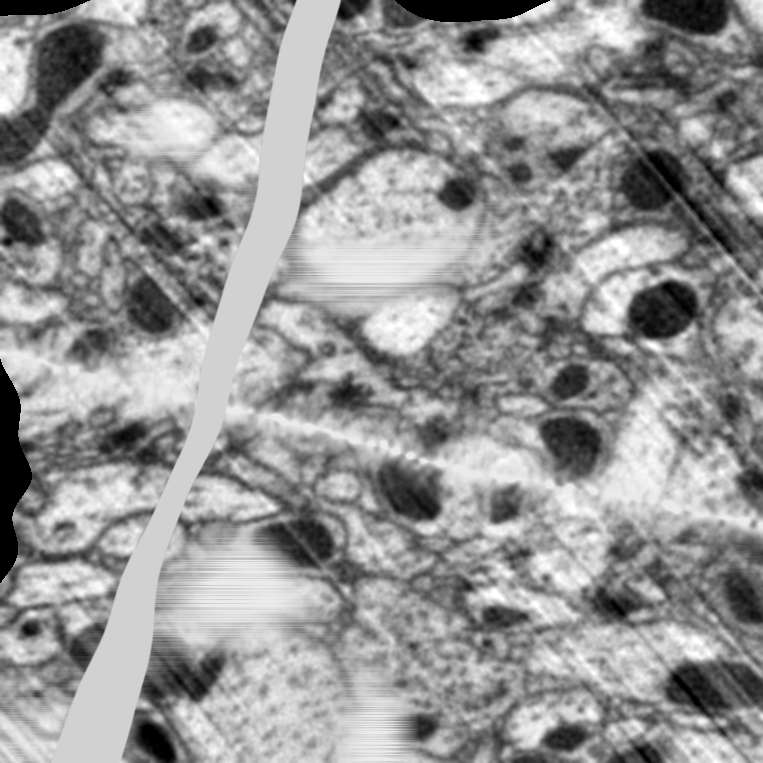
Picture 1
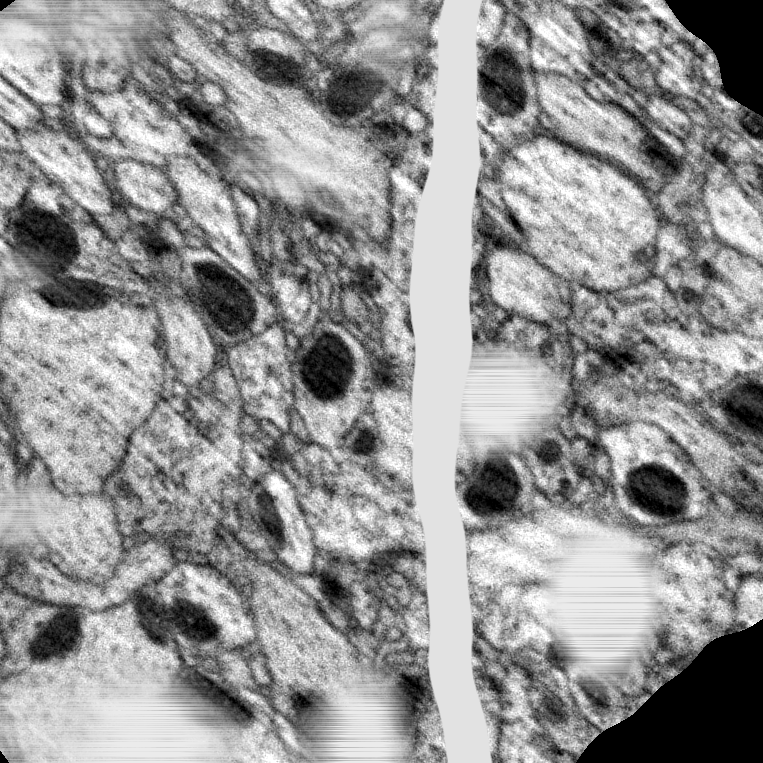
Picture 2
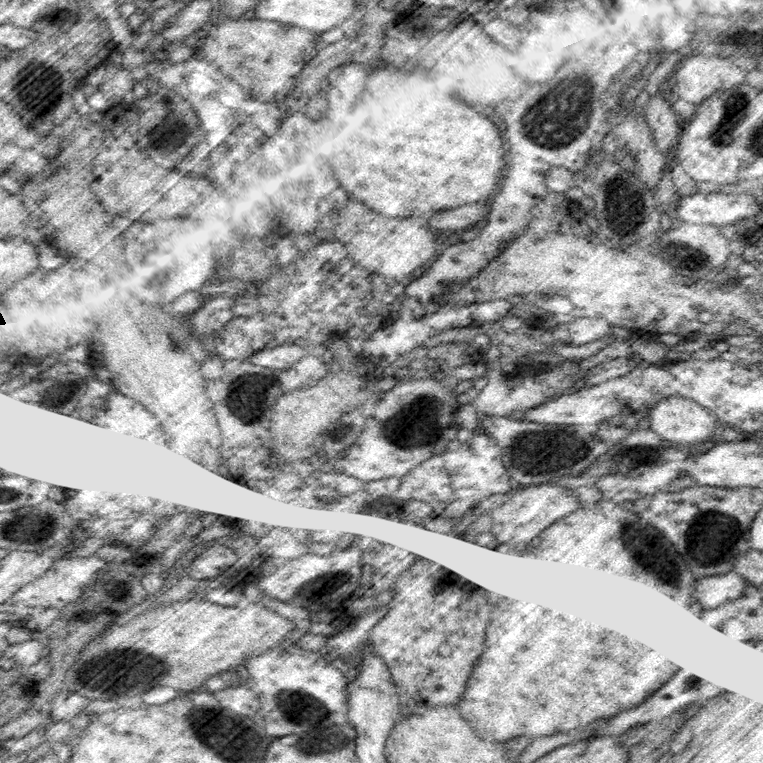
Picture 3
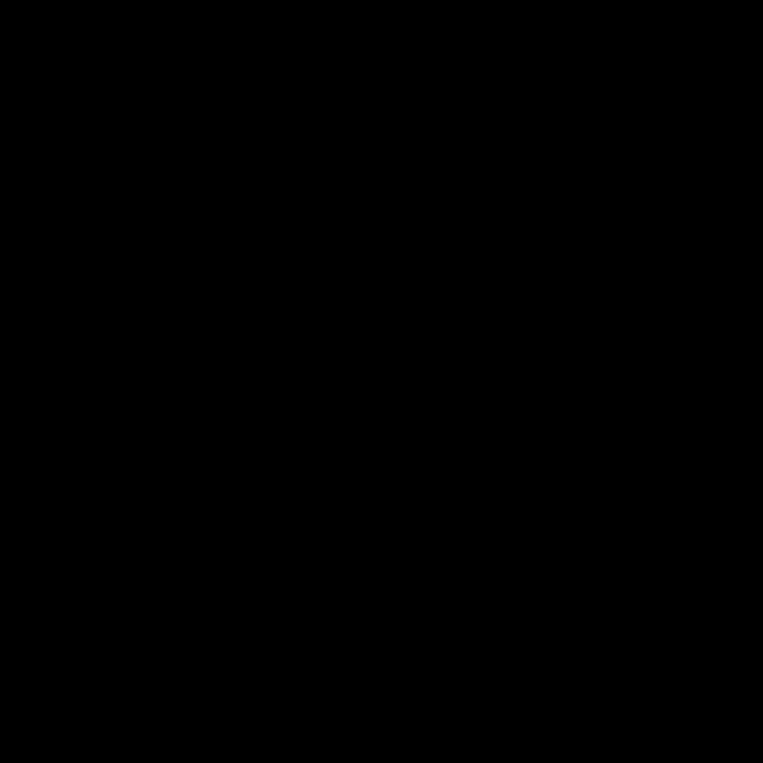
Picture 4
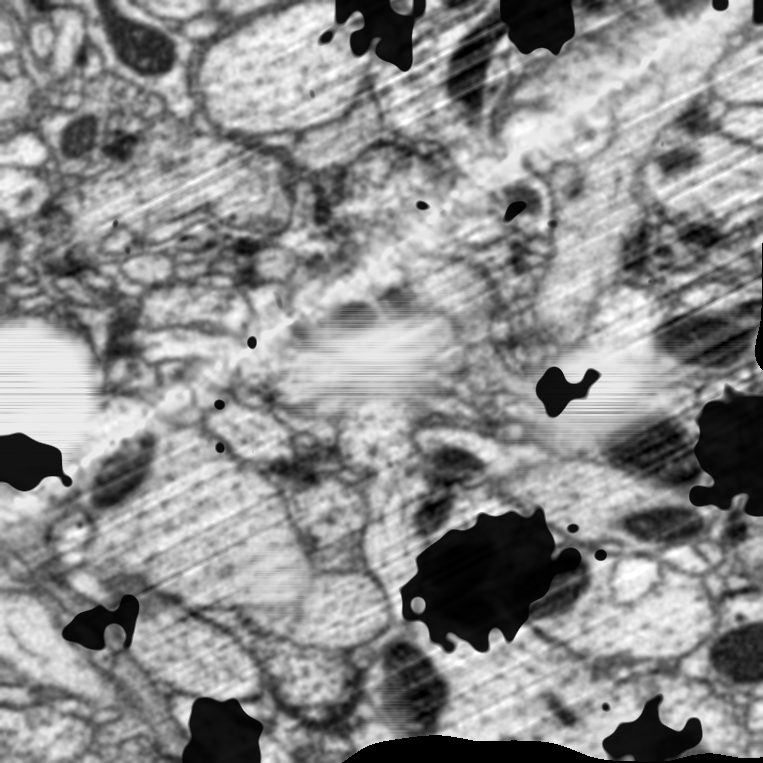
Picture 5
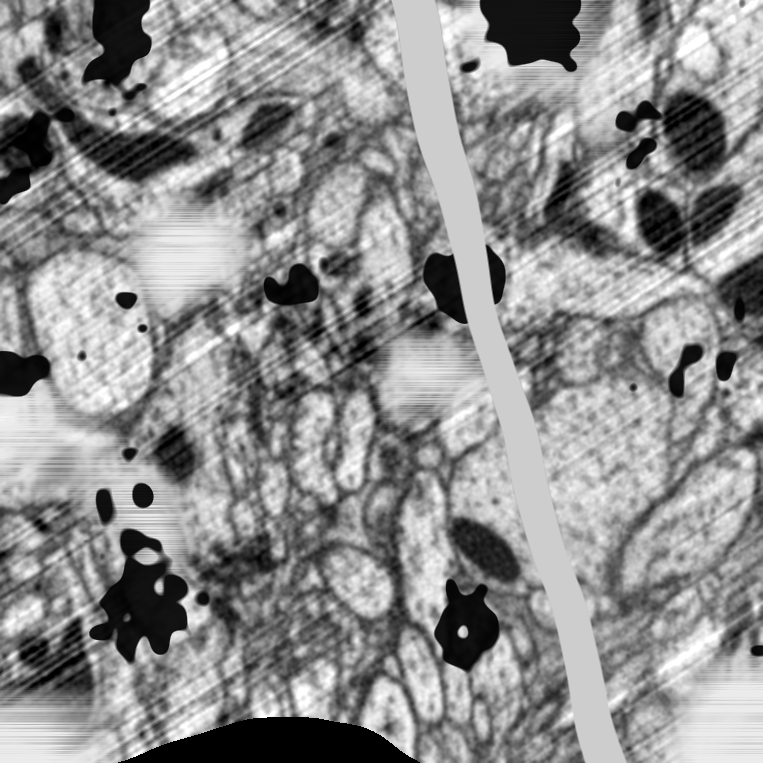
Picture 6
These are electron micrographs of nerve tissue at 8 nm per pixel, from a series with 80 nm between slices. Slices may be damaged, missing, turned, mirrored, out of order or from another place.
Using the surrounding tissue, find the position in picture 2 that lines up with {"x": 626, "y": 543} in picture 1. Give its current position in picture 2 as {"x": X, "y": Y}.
{"x": 391, "y": 564}

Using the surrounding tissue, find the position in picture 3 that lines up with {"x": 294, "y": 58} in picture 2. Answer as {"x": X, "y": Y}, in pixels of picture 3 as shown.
{"x": 681, "y": 238}

